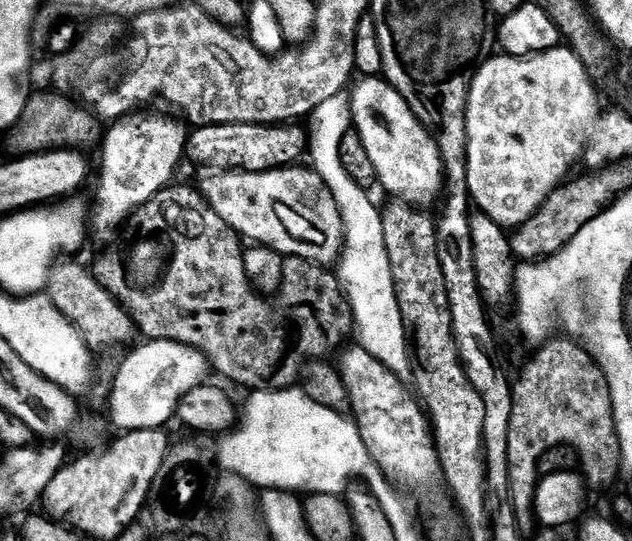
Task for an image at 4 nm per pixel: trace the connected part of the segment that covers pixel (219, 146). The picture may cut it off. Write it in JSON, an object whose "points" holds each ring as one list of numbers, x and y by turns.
{"points":[[213,123,209,127,197,127,190,130,187,135,188,162,198,163,201,167,213,167,214,172,222,171,250,171,263,173,275,171,278,167,291,167,298,162,297,159,306,154,307,131,304,126,270,125,267,123]]}

